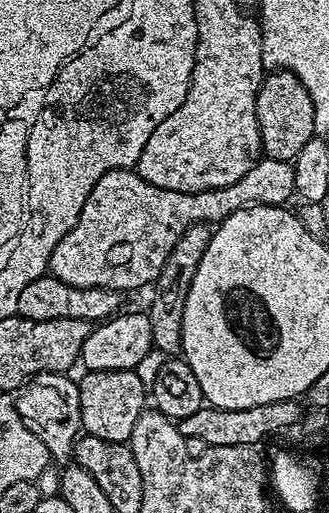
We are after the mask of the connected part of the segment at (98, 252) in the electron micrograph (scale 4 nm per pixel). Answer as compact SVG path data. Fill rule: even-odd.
M267 157L260 158L254 165L254 169L250 169L246 177L234 181L234 185L226 185L213 191L194 191L190 195L181 191L158 189L158 185L150 185L150 181L136 174L135 170L117 169L106 173L98 181L98 185L90 189L90 197L86 197L86 205L82 205L82 213L74 229L70 229L70 233L66 233L66 237L62 237L58 245L54 245L54 253L48 262L48 271L58 281L82 289L101 287L121 293L136 291L147 283L155 284L156 278L162 273L162 265L166 257L170 257L182 233L186 233L190 225L195 223L218 225L240 207L283 206L289 202L290 197L293 198L295 189L291 162Z

